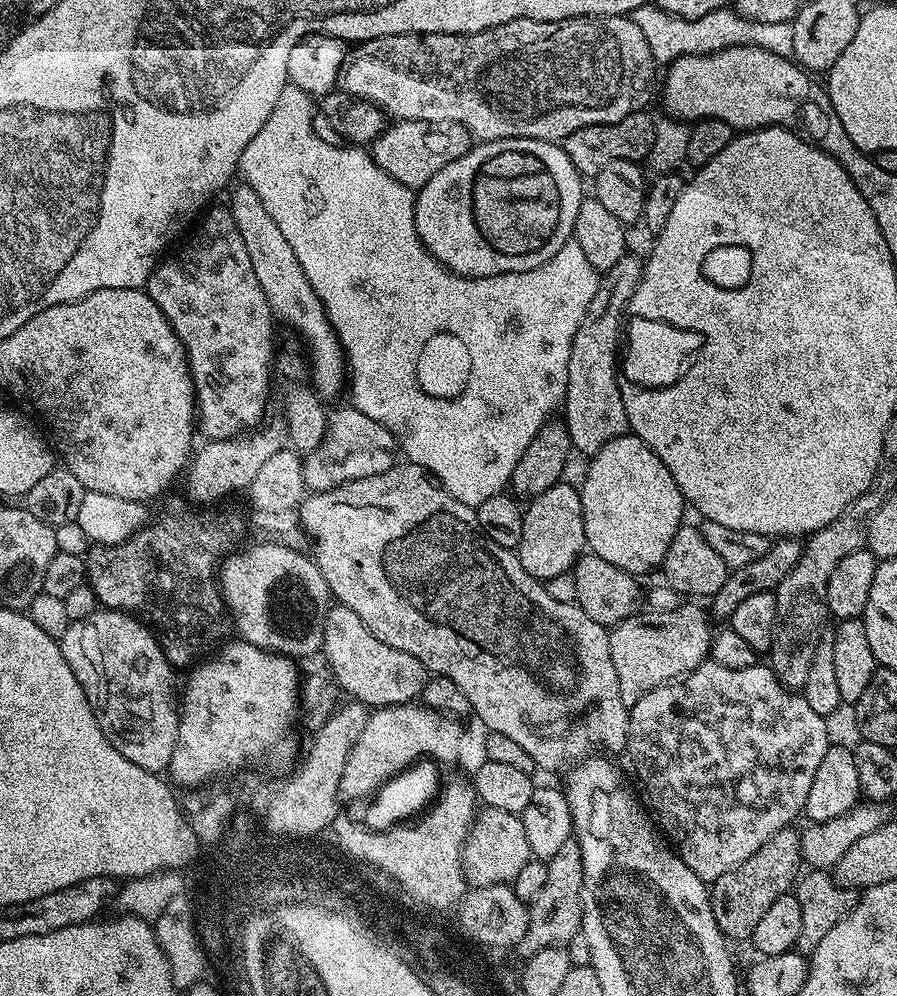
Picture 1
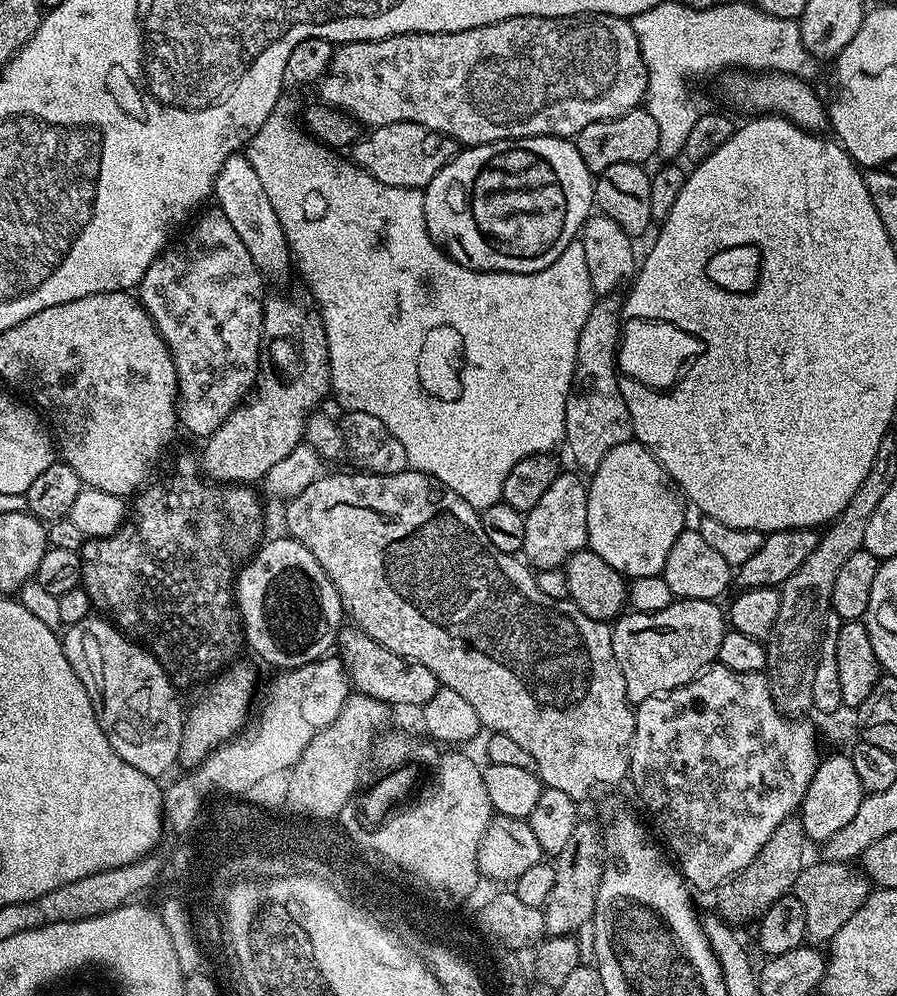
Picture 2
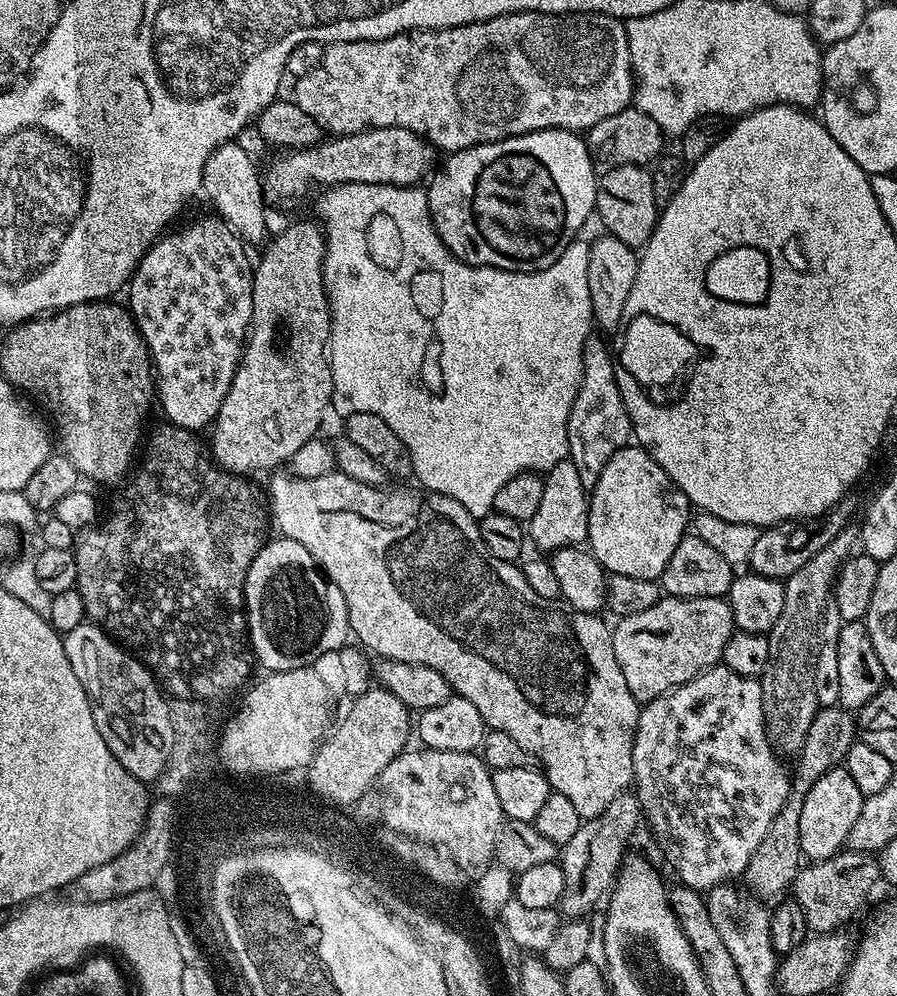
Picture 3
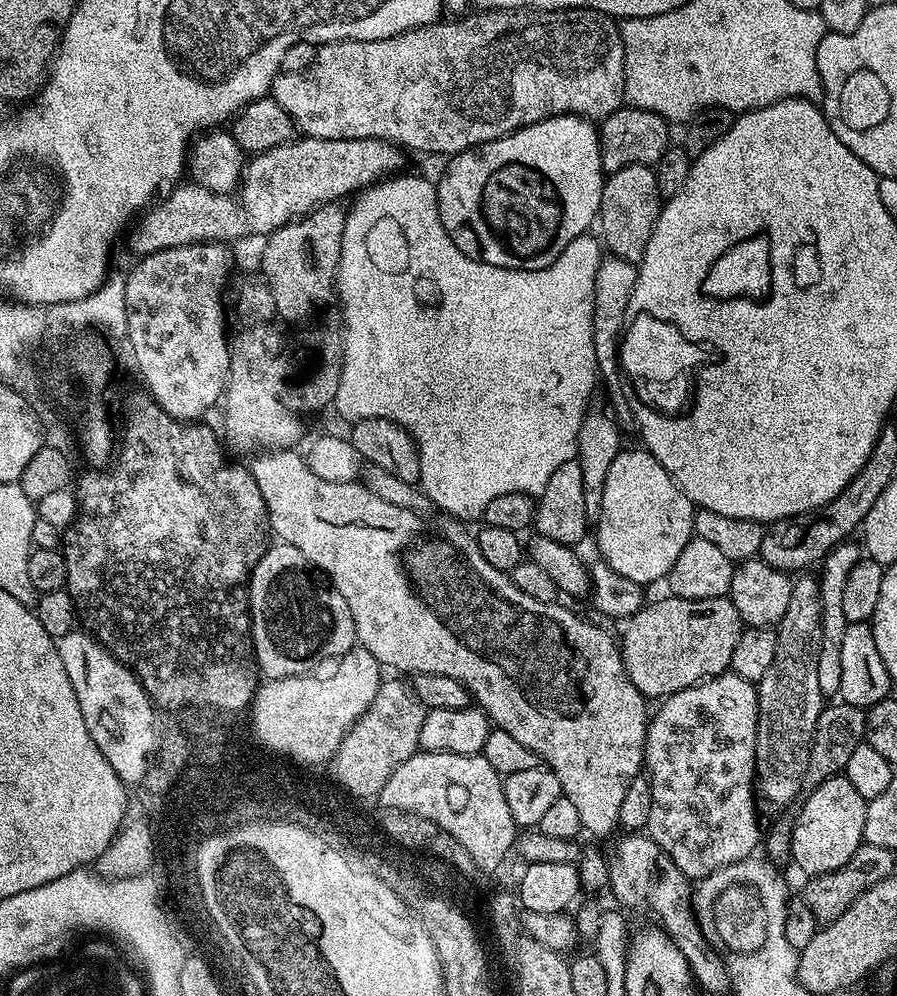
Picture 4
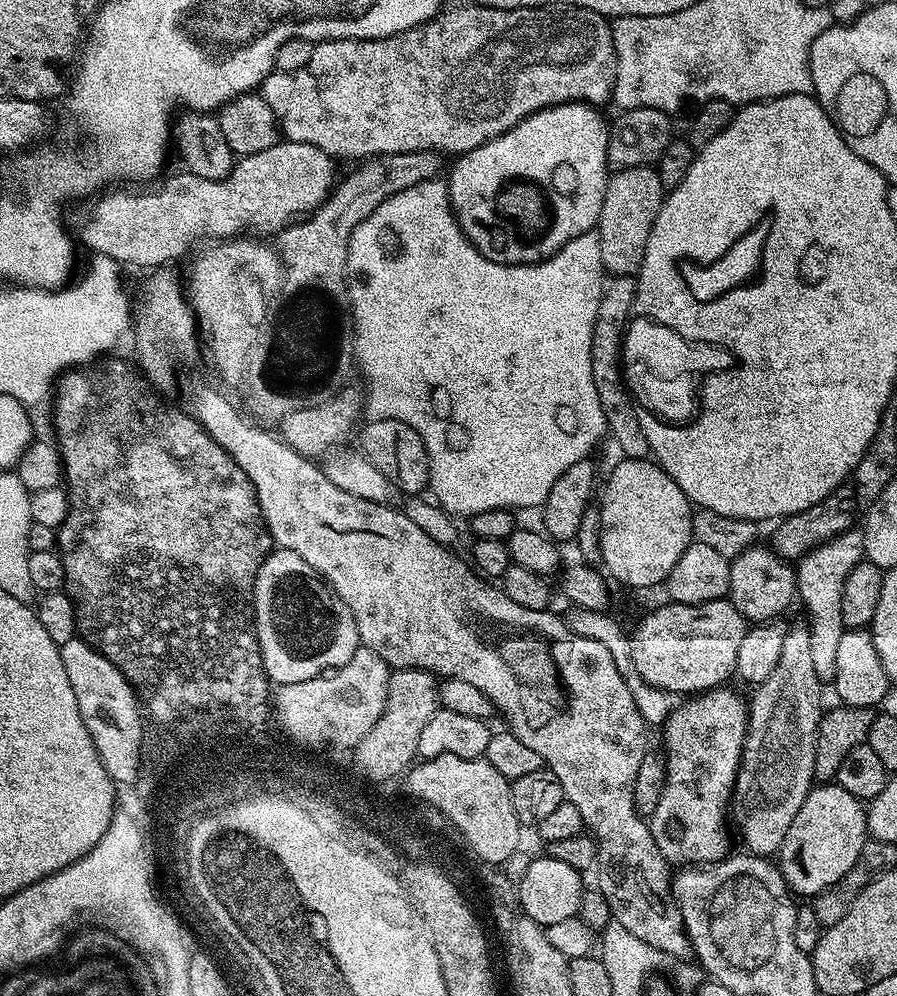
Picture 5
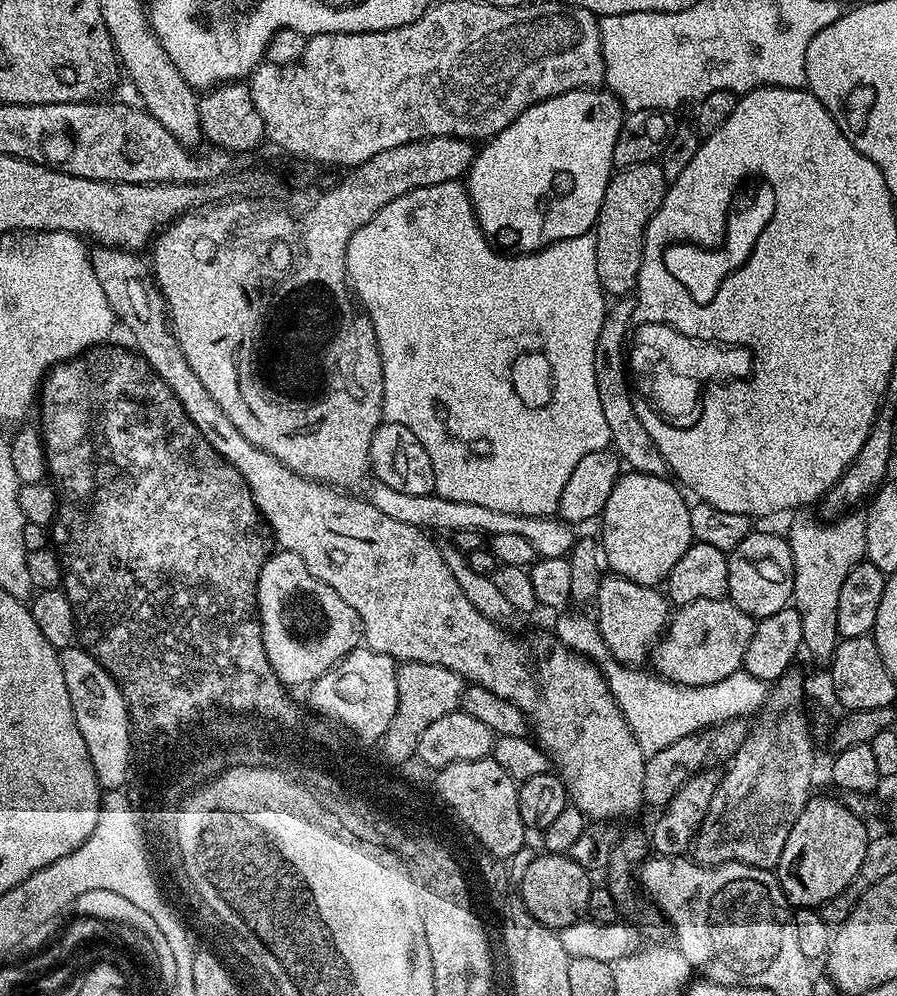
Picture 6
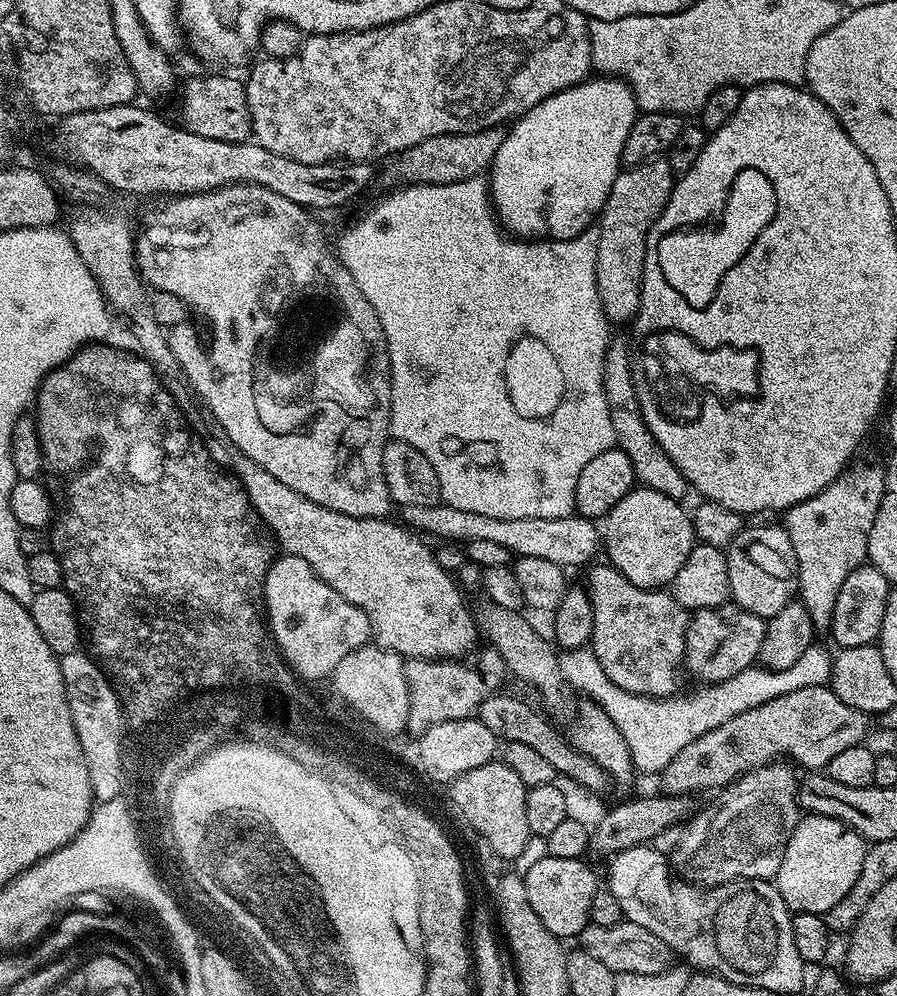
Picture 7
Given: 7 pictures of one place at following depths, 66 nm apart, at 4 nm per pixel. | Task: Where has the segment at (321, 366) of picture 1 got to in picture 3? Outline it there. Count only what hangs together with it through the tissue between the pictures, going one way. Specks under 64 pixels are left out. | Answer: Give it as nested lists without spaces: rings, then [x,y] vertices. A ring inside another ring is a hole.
[[[229,142],[218,146],[218,150],[214,150],[214,154],[210,154],[210,158],[206,158],[206,166],[202,170],[202,182],[200,183],[203,195],[208,195],[208,200],[213,204],[215,215],[227,222],[236,235],[244,241],[245,245],[253,246],[252,244],[263,245],[268,232],[268,212],[264,209],[266,197],[264,195],[264,185],[262,183],[262,172],[252,161],[252,156],[246,149],[240,145],[240,142]]]

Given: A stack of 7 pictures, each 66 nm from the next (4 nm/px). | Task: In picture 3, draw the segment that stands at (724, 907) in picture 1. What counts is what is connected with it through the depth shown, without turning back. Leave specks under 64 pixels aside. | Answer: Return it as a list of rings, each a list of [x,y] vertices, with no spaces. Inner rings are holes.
[[[842,707],[820,708],[814,722],[810,722],[810,730],[806,730],[804,744],[795,757],[796,769],[790,772],[792,789],[778,814],[774,814],[774,822],[770,822],[770,830],[766,830],[766,838],[754,850],[748,868],[743,877],[755,895],[769,898],[775,892],[791,889],[796,873],[802,867],[802,853],[798,838],[798,818],[802,814],[802,802],[806,802],[806,794],[810,794],[810,786],[822,778],[830,770],[841,767],[850,750],[850,746],[858,740],[858,720],[849,709]],[[801,860],[801,861],[800,861]],[[748,880],[748,881],[747,881]]]

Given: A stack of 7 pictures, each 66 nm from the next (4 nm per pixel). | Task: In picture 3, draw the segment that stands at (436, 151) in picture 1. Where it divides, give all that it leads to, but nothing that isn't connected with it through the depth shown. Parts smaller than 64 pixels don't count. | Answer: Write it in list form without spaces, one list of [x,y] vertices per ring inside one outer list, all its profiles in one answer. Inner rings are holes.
[[[369,128],[366,132],[325,139],[314,148],[292,150],[281,155],[284,157],[274,161],[272,168],[263,169],[264,195],[276,200],[296,200],[307,194],[312,180],[323,186],[344,183],[393,184],[395,187],[419,185],[420,179],[433,171],[432,155],[432,145],[410,130]]]

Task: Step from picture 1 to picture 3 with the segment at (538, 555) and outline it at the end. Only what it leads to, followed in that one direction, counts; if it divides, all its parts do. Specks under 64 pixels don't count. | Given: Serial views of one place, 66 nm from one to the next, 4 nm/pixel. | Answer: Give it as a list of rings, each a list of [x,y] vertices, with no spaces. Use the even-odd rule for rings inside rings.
[[[571,460],[558,462],[548,469],[542,490],[542,502],[538,505],[532,520],[527,521],[526,532],[541,548],[541,553],[551,554],[560,548],[574,548],[583,545],[588,538],[588,497],[589,492],[584,489],[578,479],[578,470],[574,470]]]

